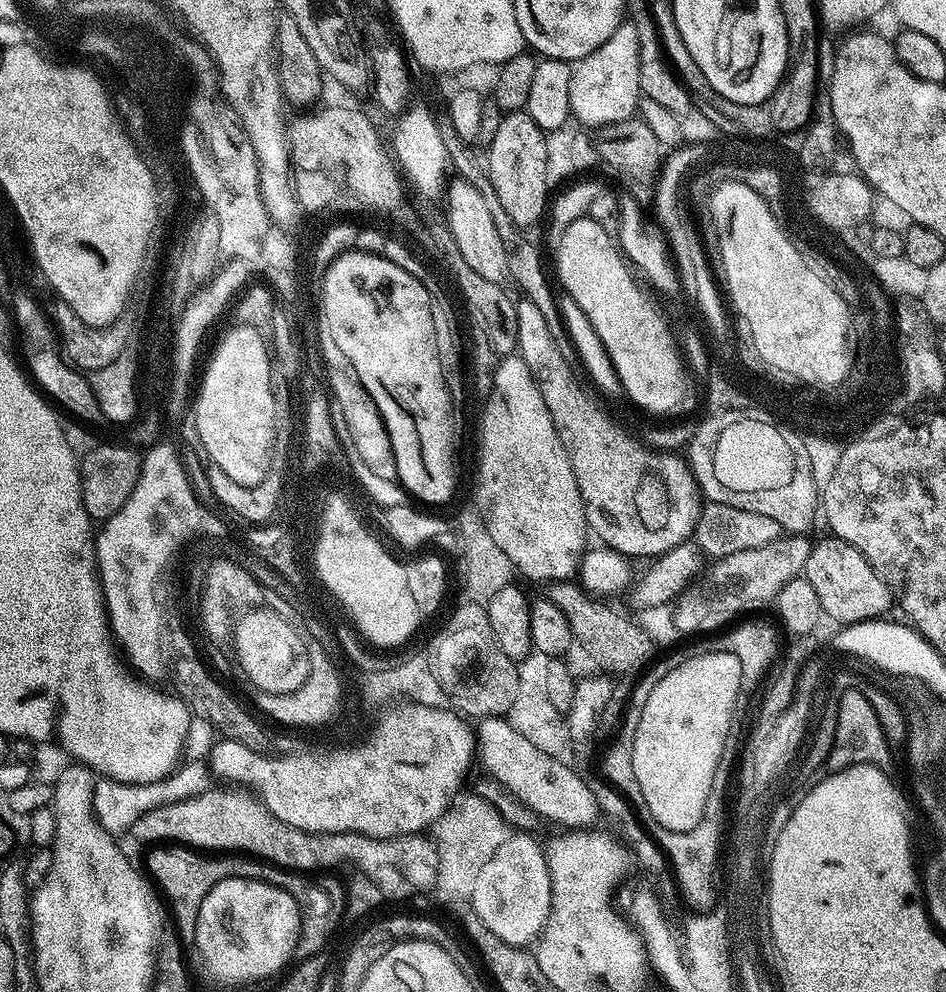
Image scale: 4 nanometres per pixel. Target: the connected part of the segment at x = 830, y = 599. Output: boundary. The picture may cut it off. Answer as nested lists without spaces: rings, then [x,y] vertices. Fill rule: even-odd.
[[[827,539],[813,543],[802,573],[810,586],[814,586],[825,617],[829,621],[837,620],[837,625],[840,626],[883,617],[887,613],[884,611],[894,604],[894,597],[886,582],[882,582],[882,578],[874,574],[870,562],[866,562],[866,558],[862,558],[862,554],[854,550],[854,546],[850,546],[845,540]]]

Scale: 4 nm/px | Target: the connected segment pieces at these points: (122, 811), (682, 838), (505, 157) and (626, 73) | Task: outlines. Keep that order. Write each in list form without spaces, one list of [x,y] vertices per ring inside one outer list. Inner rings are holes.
[[[190,762],[177,767],[174,771],[148,783],[122,783],[108,777],[97,779],[95,790],[92,792],[92,809],[100,827],[111,836],[127,833],[134,822],[148,810],[158,809],[170,802],[184,801],[186,797],[200,795],[208,787],[208,770],[200,762]]]
[[[657,659],[648,668],[649,672],[632,688],[632,697],[628,700],[628,709],[624,712],[624,721],[620,724],[620,733],[616,741],[604,752],[604,761],[600,768],[604,771],[603,779],[616,790],[636,811],[638,824],[647,831],[657,847],[664,853],[667,863],[672,864],[672,872],[676,875],[676,884],[680,887],[680,896],[689,904],[693,913],[701,914],[711,911],[718,899],[718,861],[722,856],[721,822],[707,823],[701,820],[700,825],[689,832],[671,832],[661,828],[654,822],[654,814],[650,814],[650,806],[646,806],[646,798],[642,798],[642,786],[638,786],[638,778],[634,778],[634,734],[638,730],[638,722],[642,718],[642,706],[646,706],[646,698],[650,698],[650,690],[658,686],[660,672],[664,672],[664,663]]]
[[[527,110],[501,115],[498,131],[494,133],[492,140],[487,141],[490,181],[494,184],[503,209],[519,226],[536,224],[540,219],[545,219],[546,209],[550,204],[550,183],[547,178],[548,142],[549,137],[534,122],[534,118],[530,118]]]
[[[626,20],[598,50],[575,63],[570,82],[571,113],[575,119],[597,128],[629,120],[637,113],[641,96],[639,48],[637,26]]]

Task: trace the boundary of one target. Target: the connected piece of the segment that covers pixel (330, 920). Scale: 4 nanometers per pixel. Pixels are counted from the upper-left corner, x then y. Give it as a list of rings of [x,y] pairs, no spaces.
[[[164,842],[164,852],[158,851],[156,847],[149,851],[148,872],[147,875],[154,884],[156,879],[155,887],[164,891],[163,899],[166,904],[176,904],[175,910],[170,913],[170,919],[176,923],[181,941],[188,936],[196,936],[198,910],[202,906],[202,898],[206,898],[206,894],[210,894],[210,890],[214,890],[214,886],[226,878],[250,878],[264,880],[268,884],[278,884],[282,890],[286,890],[295,898],[296,905],[300,908],[300,937],[294,953],[297,961],[308,960],[325,951],[324,943],[331,938],[332,931],[336,928],[336,919],[340,916],[331,894],[316,881],[319,879],[302,872],[294,872],[290,868],[277,868],[274,864],[257,860],[247,854],[213,854],[201,850],[197,856],[192,856],[190,847],[180,852],[180,844]]]

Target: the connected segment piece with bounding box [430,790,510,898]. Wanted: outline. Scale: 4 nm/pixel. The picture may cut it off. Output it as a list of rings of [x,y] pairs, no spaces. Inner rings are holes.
[[[461,791],[430,829],[430,839],[438,854],[436,884],[444,884],[448,892],[462,898],[468,888],[472,888],[472,868],[476,868],[488,852],[495,852],[509,835],[510,825],[491,799]]]

